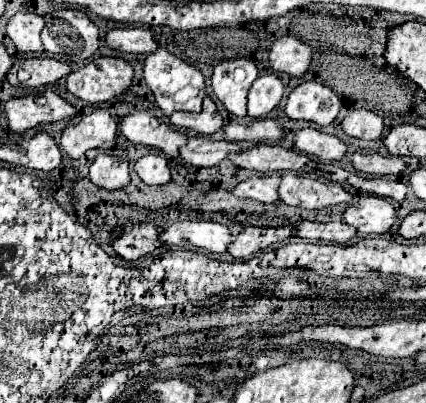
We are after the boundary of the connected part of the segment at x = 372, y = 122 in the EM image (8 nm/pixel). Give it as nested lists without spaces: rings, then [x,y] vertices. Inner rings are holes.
[[[349,108],[347,116],[341,120],[341,126],[345,134],[363,138],[363,140],[375,140],[381,136],[383,130],[383,118],[367,108]]]

